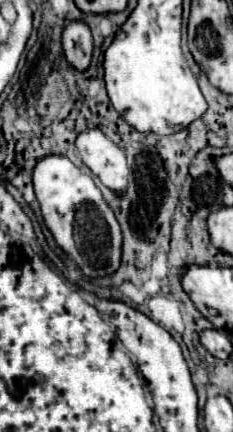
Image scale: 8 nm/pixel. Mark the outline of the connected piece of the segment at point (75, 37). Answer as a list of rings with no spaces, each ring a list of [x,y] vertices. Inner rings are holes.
[[[71,20],[63,28],[63,52],[71,66],[77,70],[87,70],[93,56],[93,38],[91,30],[83,20]]]

